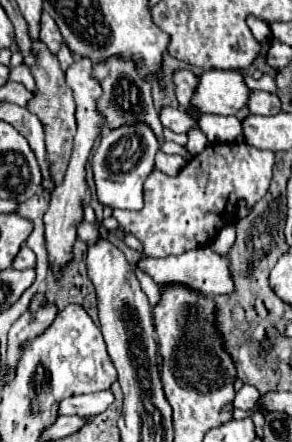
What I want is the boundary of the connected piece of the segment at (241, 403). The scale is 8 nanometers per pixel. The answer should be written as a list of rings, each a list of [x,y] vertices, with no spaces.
[[[244,385],[244,387],[238,391],[236,399],[234,399],[234,407],[248,411],[250,407],[254,407],[254,401],[258,401],[258,397],[260,397],[258,389],[254,389],[252,385]]]

